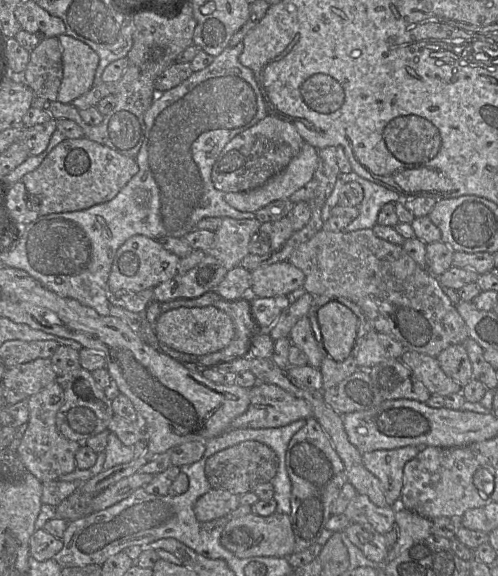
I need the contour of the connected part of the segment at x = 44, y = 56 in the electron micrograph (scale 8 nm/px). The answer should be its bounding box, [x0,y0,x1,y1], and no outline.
[21,39,62,101]

